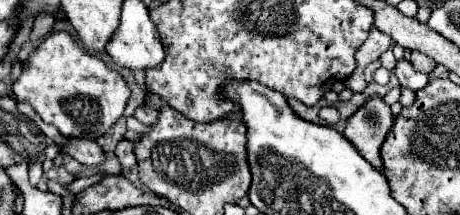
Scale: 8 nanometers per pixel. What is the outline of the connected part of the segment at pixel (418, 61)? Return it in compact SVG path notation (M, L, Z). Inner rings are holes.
M412 52L412 54L410 54L410 62L412 62L412 66L414 66L416 70L420 70L420 72L424 72L424 74L430 74L430 72L436 68L436 62L434 62L432 58L420 54L420 52Z

